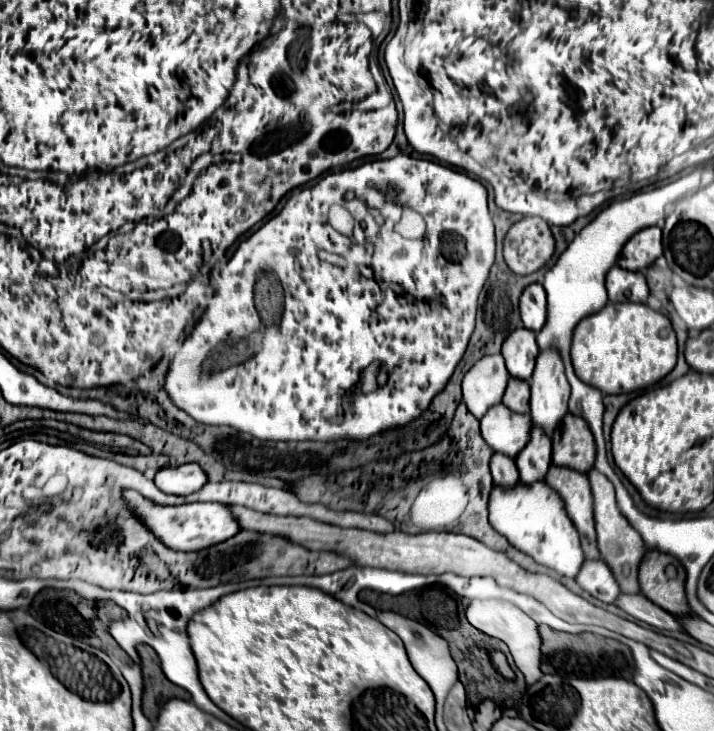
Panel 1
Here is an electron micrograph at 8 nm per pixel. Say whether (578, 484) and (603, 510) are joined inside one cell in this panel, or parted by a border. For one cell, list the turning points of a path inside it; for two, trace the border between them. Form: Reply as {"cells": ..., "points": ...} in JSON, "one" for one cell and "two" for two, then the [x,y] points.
{"cells":"two","points":[[586,473],[586,476],[590,481],[593,496],[593,517],[597,536],[597,547],[601,559]]}

